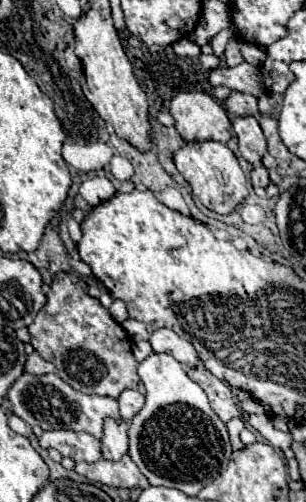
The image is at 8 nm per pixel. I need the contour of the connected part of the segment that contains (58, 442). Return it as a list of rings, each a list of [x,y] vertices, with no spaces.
[[[51,430],[39,436],[41,448],[55,448],[75,462],[97,462],[101,458],[101,442],[87,432]]]

